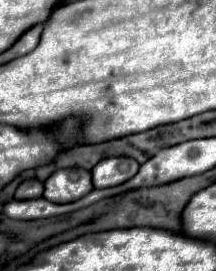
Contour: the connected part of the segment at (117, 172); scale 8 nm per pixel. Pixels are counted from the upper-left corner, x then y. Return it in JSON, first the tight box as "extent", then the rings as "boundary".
{"extent":[91,158,139,188],"boundary":[[[105,158],[91,172],[93,186],[95,188],[119,186],[121,182],[127,182],[129,178],[133,178],[137,170],[139,170],[139,164],[133,158]]]}

